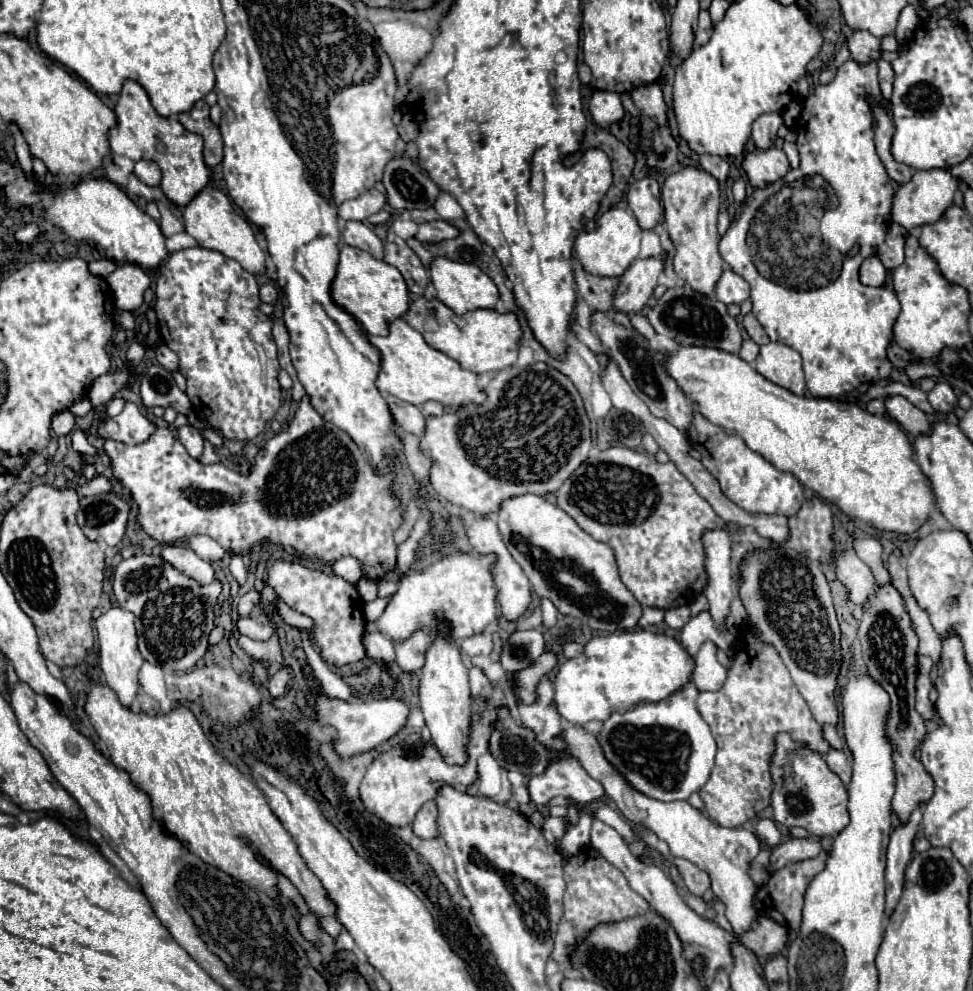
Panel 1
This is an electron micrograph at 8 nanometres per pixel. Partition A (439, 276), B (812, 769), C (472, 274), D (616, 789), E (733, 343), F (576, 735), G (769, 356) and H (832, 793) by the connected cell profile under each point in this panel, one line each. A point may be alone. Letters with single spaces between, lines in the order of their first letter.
A C
B H
D F
E
G

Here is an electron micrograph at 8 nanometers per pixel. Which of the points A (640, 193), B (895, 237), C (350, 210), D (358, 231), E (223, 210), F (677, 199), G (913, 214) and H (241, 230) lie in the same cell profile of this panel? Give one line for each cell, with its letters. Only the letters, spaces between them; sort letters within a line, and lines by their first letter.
A
B
C
D
E H
F
G

